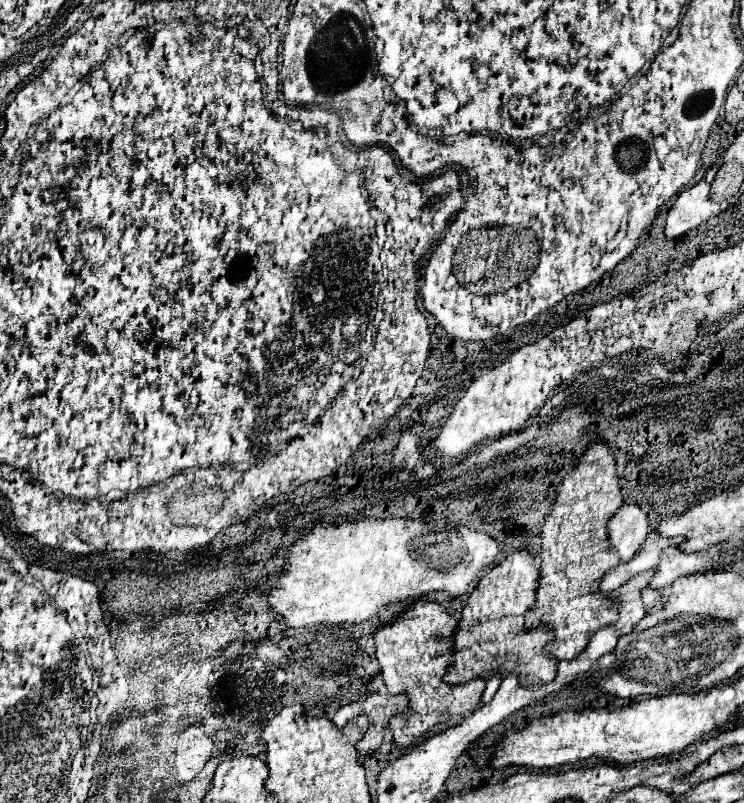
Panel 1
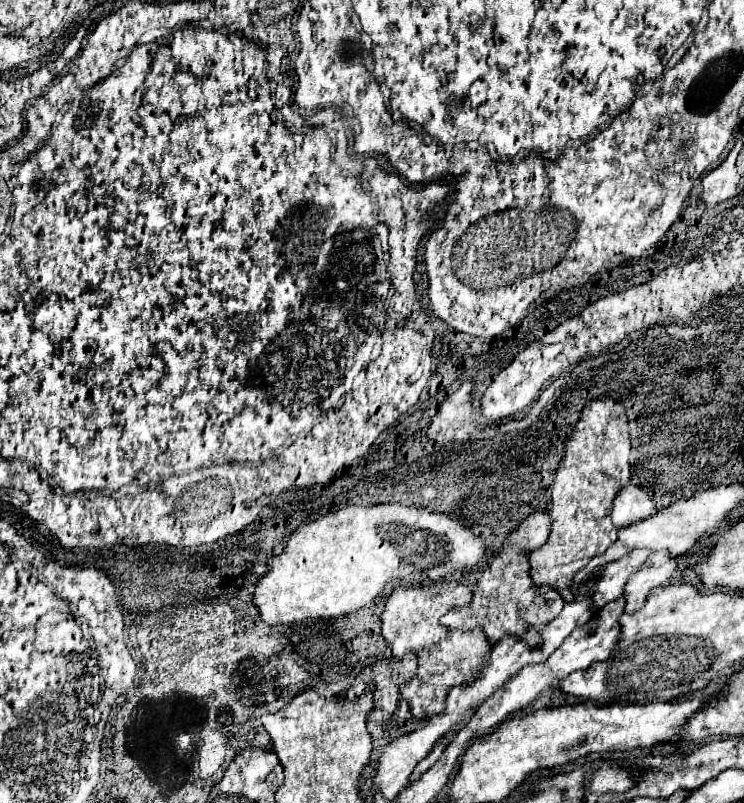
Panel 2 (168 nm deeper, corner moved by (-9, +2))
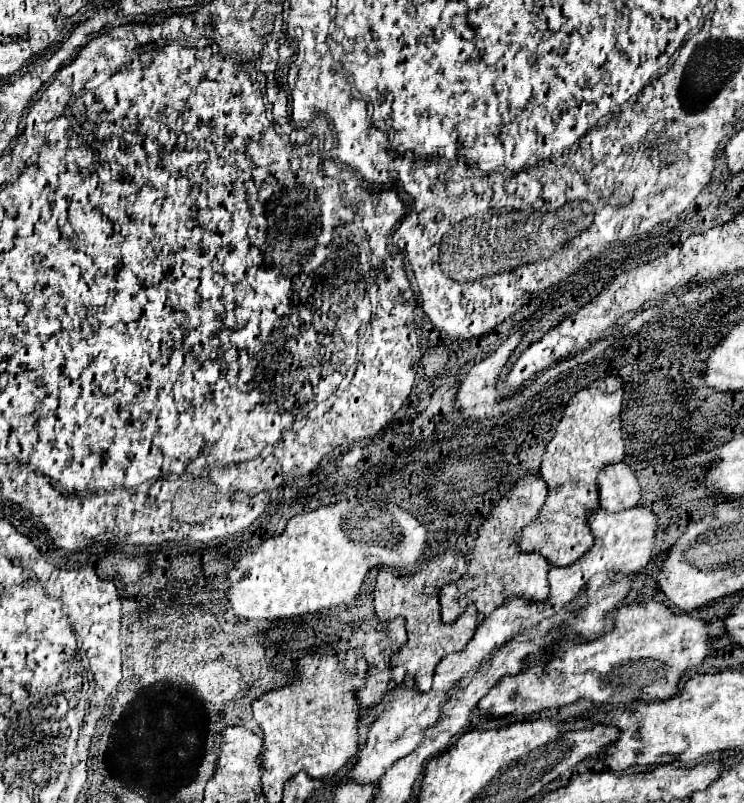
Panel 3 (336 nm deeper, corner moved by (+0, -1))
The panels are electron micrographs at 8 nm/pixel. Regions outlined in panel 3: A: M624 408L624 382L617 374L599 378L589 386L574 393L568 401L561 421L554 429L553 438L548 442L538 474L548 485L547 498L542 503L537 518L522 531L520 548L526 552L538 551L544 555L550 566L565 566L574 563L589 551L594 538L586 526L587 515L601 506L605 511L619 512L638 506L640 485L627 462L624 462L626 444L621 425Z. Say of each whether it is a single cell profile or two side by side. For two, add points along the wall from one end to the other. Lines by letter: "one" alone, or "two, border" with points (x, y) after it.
A: two, border (623, 460), (610, 462), (596, 475), (597, 499), (600, 505)

